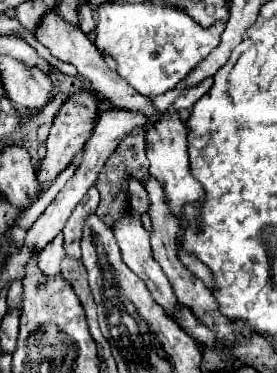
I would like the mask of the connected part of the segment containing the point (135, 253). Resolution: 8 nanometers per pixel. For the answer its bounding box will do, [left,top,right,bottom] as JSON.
[114,212,180,316]

